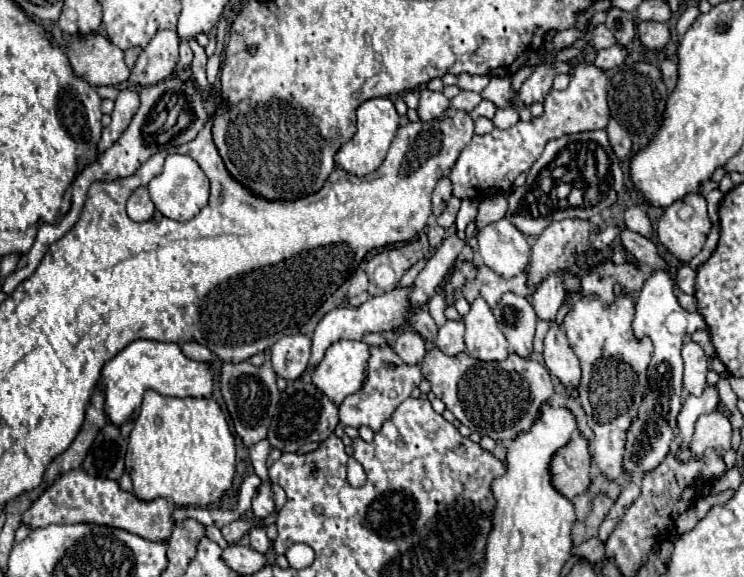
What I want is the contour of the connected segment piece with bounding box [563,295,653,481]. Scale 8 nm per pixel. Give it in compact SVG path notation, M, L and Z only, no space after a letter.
M619 295L611 307L603 307L603 303L597 297L593 299L585 297L579 303L575 303L573 311L563 319L569 345L579 357L583 369L579 395L581 405L589 419L589 427L595 433L591 453L599 471L609 481L615 481L617 477L623 475L621 457L625 447L625 429L637 415L637 407L643 399L645 369L649 365L653 351L649 339L637 341L633 337L631 329L633 313L635 313L633 297Z

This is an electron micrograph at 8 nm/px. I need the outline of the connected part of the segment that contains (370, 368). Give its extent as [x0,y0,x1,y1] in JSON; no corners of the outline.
[339,345,423,431]

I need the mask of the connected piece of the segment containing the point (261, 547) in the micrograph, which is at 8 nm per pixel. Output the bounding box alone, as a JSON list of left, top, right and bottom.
[249,527,271,553]

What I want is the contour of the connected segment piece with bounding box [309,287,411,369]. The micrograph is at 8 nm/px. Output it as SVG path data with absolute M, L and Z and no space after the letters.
M397 287L381 297L371 297L367 303L363 303L361 307L353 309L353 307L337 307L333 311L329 311L323 321L319 321L315 333L313 333L313 349L311 349L311 359L309 359L309 367L313 369L321 359L323 353L327 351L327 347L339 339L355 339L355 337L363 337L365 333L373 333L373 331L395 331L399 327L403 327L405 323L405 315L409 313L409 293L411 287Z

